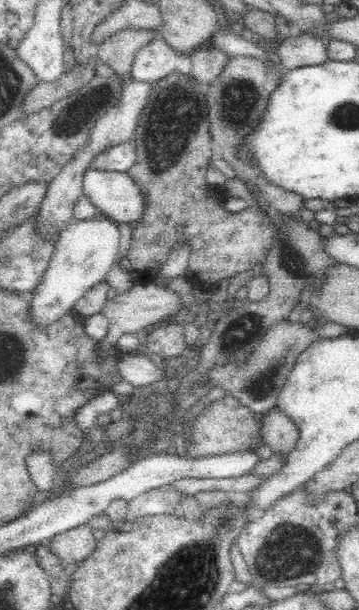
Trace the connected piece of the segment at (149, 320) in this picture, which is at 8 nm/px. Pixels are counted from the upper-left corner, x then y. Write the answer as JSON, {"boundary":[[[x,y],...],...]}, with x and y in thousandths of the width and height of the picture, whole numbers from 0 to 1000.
{"boundary":[[[426,464],[370,466],[354,477],[323,480],[315,489],[295,487],[287,500],[276,505],[273,515],[284,516],[304,531],[304,549],[298,549],[298,556],[287,556],[281,561],[292,564],[292,569],[320,567],[334,549],[409,538],[412,533],[421,534],[432,528],[482,516],[499,507],[499,502],[510,502],[510,497],[482,475],[448,474]]]}

